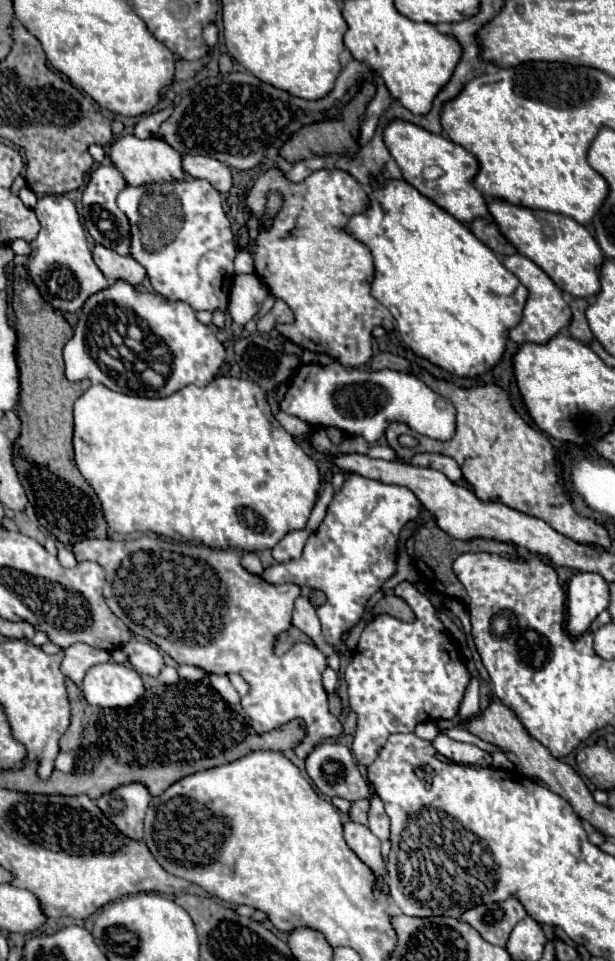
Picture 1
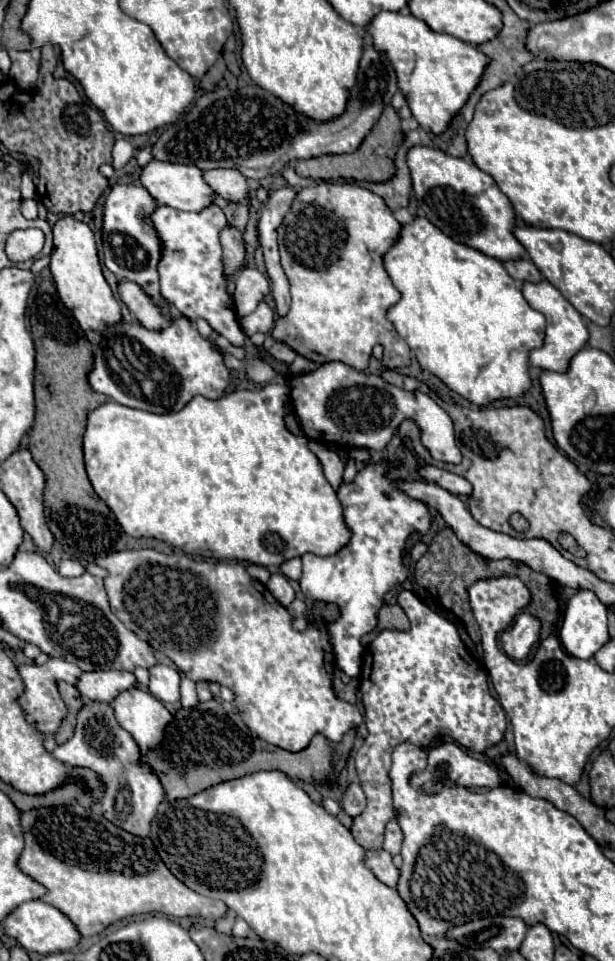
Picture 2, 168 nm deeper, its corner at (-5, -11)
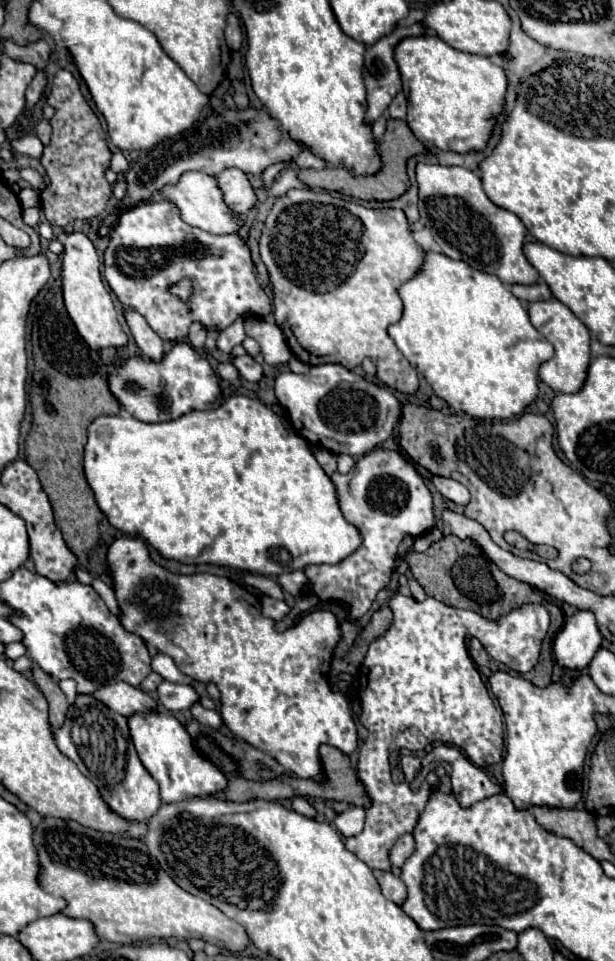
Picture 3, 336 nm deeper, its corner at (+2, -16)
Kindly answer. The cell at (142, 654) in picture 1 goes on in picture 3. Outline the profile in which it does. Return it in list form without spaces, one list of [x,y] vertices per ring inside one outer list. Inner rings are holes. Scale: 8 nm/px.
[[[163,682],[159,686],[159,704],[171,712],[177,710],[189,710],[193,704],[199,702],[199,694],[193,686],[187,684],[173,684],[173,682]]]

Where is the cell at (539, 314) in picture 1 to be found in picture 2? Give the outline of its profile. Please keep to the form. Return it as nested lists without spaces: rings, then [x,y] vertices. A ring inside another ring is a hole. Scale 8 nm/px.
[[[542,279],[540,283],[522,283],[522,295],[526,297],[532,309],[540,311],[546,317],[544,345],[530,351],[530,363],[540,369],[548,369],[548,371],[566,371],[572,355],[580,351],[588,341],[588,329],[582,321],[582,315],[546,279]]]

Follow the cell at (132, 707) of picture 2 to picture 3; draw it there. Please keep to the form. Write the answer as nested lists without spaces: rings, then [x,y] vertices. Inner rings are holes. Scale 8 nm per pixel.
[[[169,712],[159,714],[135,714],[129,718],[129,730],[133,744],[137,748],[139,760],[147,772],[157,780],[161,788],[161,802],[175,804],[183,800],[211,798],[227,788],[225,774],[209,760],[205,760],[197,748],[193,748],[193,738],[183,728],[183,724]]]

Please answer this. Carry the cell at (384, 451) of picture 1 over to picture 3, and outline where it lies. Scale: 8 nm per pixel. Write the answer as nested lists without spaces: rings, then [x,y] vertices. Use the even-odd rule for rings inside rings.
[[[435,476],[435,478],[433,478],[433,484],[435,484],[435,488],[441,492],[441,496],[447,498],[447,500],[451,500],[451,502],[455,502],[455,504],[463,504],[463,506],[469,502],[469,490],[467,490],[461,482],[457,482],[457,480],[453,480],[453,478]]]

